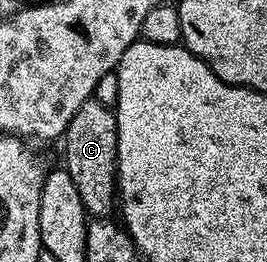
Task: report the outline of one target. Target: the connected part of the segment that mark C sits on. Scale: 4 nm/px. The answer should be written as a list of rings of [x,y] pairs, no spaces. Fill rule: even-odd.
[[[93,98],[82,102],[82,106],[78,106],[78,114],[74,114],[74,118],[70,118],[68,128],[62,137],[63,167],[73,178],[86,212],[96,218],[108,218],[114,212],[117,134],[115,111]]]

